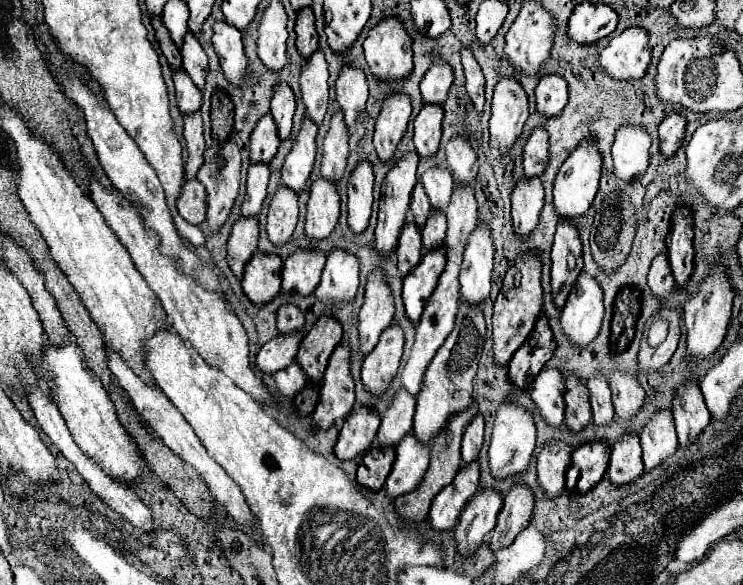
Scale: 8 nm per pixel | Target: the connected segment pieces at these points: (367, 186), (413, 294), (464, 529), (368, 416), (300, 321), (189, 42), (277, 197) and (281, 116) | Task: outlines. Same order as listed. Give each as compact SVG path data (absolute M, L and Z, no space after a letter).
M361 160L349 178L349 228L353 232L363 232L369 224L371 204L373 204L373 166L367 160Z
M443 244L443 246L437 246L435 250L429 250L427 254L423 254L417 268L409 276L405 276L403 302L405 302L407 316L415 324L419 322L425 302L429 300L441 272L445 270L445 262L447 262L447 246Z
M493 488L479 490L463 508L455 532L457 548L461 554L473 554L483 542L485 534L495 528L497 514L503 506L503 494Z
M359 406L353 410L339 434L335 454L341 460L353 460L361 452L367 452L375 440L377 428L379 428L379 412L369 406Z
M285 304L277 310L277 328L279 328L279 332L283 332L283 334L297 332L297 330L303 328L303 324L305 324L305 316L295 304Z
M191 30L183 38L181 56L183 56L185 72L191 76L195 86L201 88L205 84L205 74L207 74L207 54L203 52L199 40L195 38L195 34Z
M281 186L271 198L267 214L267 234L273 244L289 242L297 224L297 194Z
M279 82L273 88L273 98L271 98L271 114L279 126L279 138L285 140L291 132L291 118L295 112L295 96L293 90L289 88L289 84Z

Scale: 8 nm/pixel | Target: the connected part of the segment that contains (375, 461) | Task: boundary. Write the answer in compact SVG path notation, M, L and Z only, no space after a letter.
M389 446L385 450L381 448L371 448L359 468L357 468L357 482L365 488L371 488L371 490L381 490L389 472L391 472L391 466L393 466L393 460L395 460L395 450Z

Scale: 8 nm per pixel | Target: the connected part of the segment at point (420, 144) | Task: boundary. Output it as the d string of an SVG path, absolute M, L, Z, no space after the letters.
M423 104L421 112L415 118L415 148L421 158L427 158L437 152L441 140L441 104Z

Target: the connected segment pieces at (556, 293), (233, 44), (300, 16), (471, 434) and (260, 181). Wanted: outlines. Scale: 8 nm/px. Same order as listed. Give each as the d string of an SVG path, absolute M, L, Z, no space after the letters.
M559 218L551 260L553 260L553 266L551 266L553 298L555 298L555 304L561 308L567 302L567 294L571 292L577 280L577 274L581 274L583 270L579 230L571 220Z
M219 20L213 24L213 48L221 60L221 68L225 76L233 84L241 84L247 68L247 58L243 52L243 42L241 42L241 32L227 24L225 20Z
M301 8L297 12L297 22L295 22L295 34L297 34L297 50L307 58L317 50L317 30L315 30L315 16L313 10Z
M477 414L471 424L465 428L463 434L463 446L461 446L461 458L463 464L469 464L473 460L477 460L477 454L483 446L483 428L485 428L485 420L481 414Z
M263 162L251 164L249 166L249 176L247 176L247 194L241 204L241 214L243 216L257 216L263 200L267 196L267 184L269 184L269 166Z

